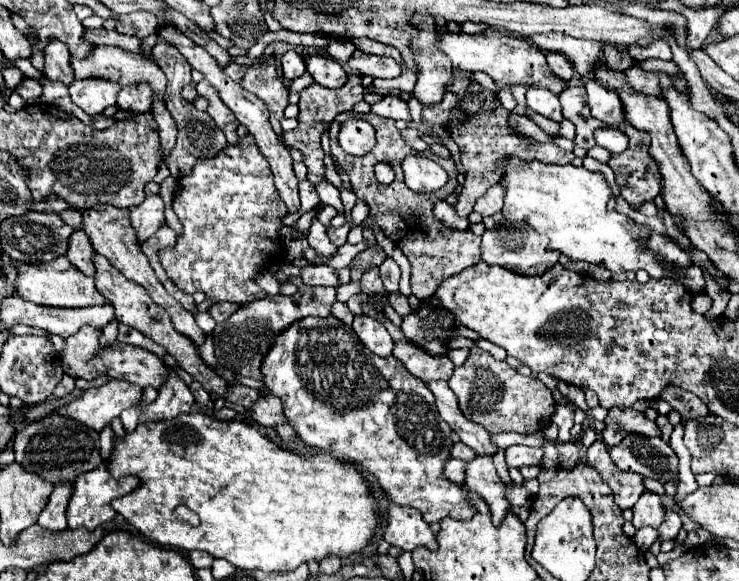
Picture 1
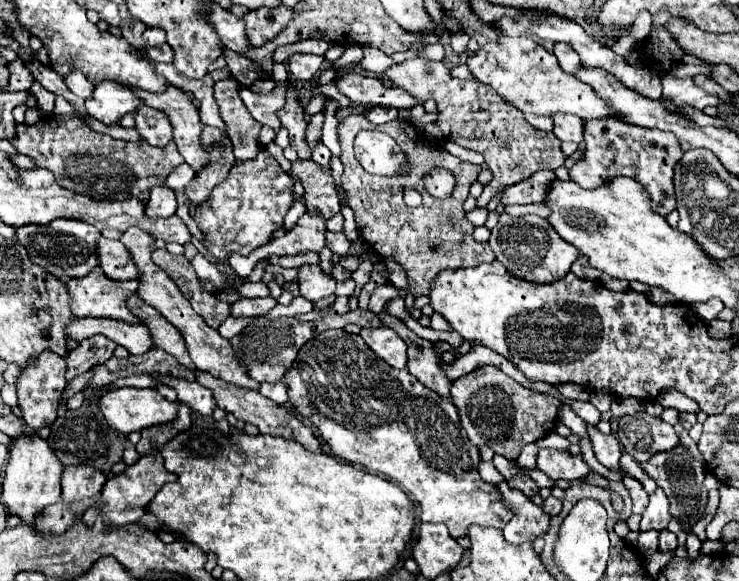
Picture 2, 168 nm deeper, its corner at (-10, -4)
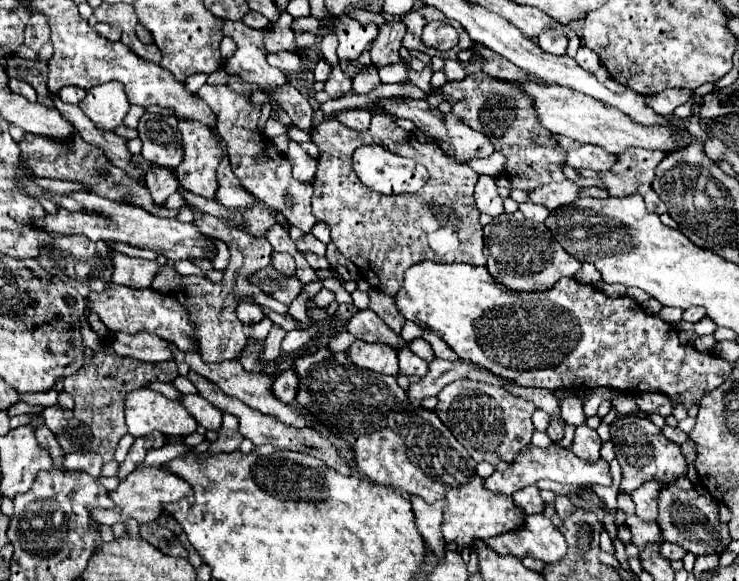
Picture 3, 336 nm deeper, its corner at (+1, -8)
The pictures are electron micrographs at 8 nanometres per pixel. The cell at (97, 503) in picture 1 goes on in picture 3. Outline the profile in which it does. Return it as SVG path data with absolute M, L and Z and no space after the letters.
M165 444L163 448L149 450L145 462L137 470L133 470L125 480L121 480L119 488L115 492L109 492L109 498L115 502L115 508L121 508L123 512L127 512L129 518L137 520L139 524L147 524L147 522L153 522L161 514L163 504L177 502L177 500L189 496L191 486L185 480L181 480L179 476L175 476L167 470L159 470L167 460L183 456L185 452L187 452L187 448L181 444Z

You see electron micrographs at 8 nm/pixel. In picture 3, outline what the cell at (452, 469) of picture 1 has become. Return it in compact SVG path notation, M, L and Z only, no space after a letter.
M551 444L549 448L537 448L537 446L525 446L517 458L511 462L511 466L505 472L493 472L489 478L485 478L485 488L489 488L491 492L497 494L513 494L529 484L535 484L541 478L549 478L555 480L559 484L603 484L609 486L611 484L611 474L609 474L609 464L605 460L599 460L595 464L587 464L583 460L579 460L571 450L567 448L559 448L557 444Z

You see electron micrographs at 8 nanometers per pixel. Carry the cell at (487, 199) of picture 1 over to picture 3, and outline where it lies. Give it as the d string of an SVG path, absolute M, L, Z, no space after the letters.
M571 180L551 182L551 184L545 184L545 186L529 192L529 202L541 204L547 210L555 210L557 206L569 204L575 198L579 198L579 186L575 186Z

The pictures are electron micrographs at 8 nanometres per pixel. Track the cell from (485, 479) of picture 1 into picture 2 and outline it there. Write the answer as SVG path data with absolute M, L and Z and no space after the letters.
M506 482L498 484L498 488L508 508L514 510L514 520L510 520L504 526L506 542L524 544L524 542L534 542L536 538L542 538L550 528L550 514L544 512L542 506L532 504L532 500L526 494L508 488Z

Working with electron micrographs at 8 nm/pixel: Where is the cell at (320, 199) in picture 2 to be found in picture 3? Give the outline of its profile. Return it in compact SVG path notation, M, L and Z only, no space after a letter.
M205 84L199 88L197 96L207 102L207 106L217 116L217 130L221 138L227 142L229 160L233 166L233 174L241 180L241 184L267 206L277 208L291 226L297 226L301 232L311 232L317 224L317 218L311 214L311 196L313 184L295 180L291 174L291 164L287 158L277 150L267 150L267 140L263 134L257 132L259 120L259 106L253 106L247 96L231 92L227 86L211 86Z

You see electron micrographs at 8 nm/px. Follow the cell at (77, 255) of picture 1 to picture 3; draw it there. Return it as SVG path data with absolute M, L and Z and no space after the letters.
M117 250L109 252L113 262L113 282L123 284L129 288L149 288L151 278L155 276L159 264L155 260L143 260L143 258L131 258L127 254L121 254Z

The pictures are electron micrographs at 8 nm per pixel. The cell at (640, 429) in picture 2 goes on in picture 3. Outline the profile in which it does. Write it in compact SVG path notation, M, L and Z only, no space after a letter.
M637 414L617 416L611 424L611 442L615 444L615 454L621 464L621 492L633 492L645 480L657 480L661 484L673 482L677 476L685 474L687 462L679 450L679 446L663 436L663 432L649 420Z

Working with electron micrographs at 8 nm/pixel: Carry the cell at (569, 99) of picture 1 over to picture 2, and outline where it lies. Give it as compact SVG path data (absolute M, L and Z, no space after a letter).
M620 120L584 121L584 127L584 160L569 169L569 175L576 180L576 184L584 188L596 188L614 176L630 176L646 188L652 198L652 206L656 212L660 212L660 216L668 216L676 208L672 168L682 158L682 148L676 136L670 132L632 126Z

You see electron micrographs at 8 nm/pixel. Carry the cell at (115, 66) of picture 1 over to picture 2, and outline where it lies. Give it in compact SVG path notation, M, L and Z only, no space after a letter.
M172 84L168 86L168 92L162 92L160 96L152 96L152 92L134 92L144 100L144 104L168 114L168 118L172 120L174 144L178 152L192 166L194 172L204 170L208 166L208 150L204 150L204 144L200 142L200 112L196 104L188 98L188 94Z

